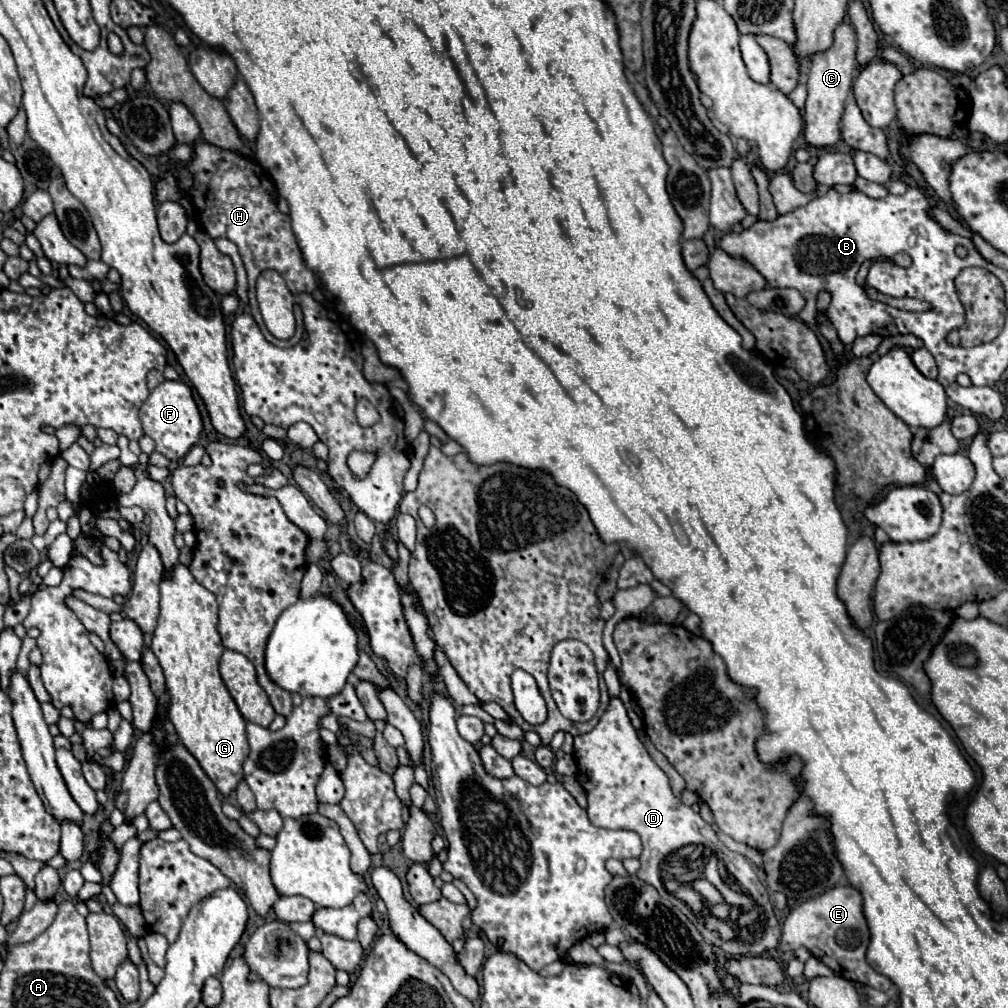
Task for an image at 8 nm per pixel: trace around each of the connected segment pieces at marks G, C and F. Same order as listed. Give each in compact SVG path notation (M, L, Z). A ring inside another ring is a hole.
M180 563L170 581L162 579L160 593L160 617L152 635L152 651L158 655L166 675L166 687L172 701L168 709L170 723L216 789L222 795L230 795L244 779L242 763L248 757L250 747L246 741L246 721L218 671L224 645L216 629L216 597L190 575L188 567Z
M848 23L836 27L834 45L826 53L812 57L808 77L808 99L804 107L804 137L814 147L832 147L840 139L840 119L850 99L852 81L856 77L856 35Z
M182 381L160 383L140 407L140 421L142 421L144 433L154 439L156 451L168 457L170 461L182 459L198 443L200 433L202 433L200 411L192 399L190 387Z

